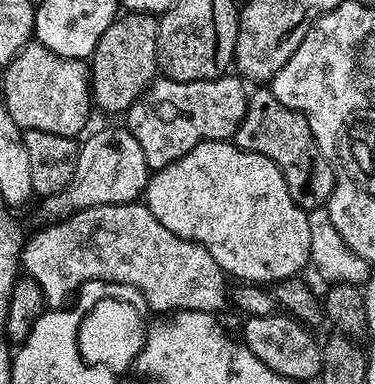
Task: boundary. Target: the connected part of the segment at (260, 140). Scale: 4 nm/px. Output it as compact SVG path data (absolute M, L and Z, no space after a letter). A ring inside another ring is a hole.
M254 88L249 91L246 111L232 141L242 150L256 152L272 160L272 164L280 168L280 176L284 176L284 184L288 184L292 200L296 200L303 210L317 210L330 201L330 193L334 190L334 170L330 167L330 161L324 152L320 152L312 136L312 128L308 128L308 120L292 108L280 104L270 89Z

